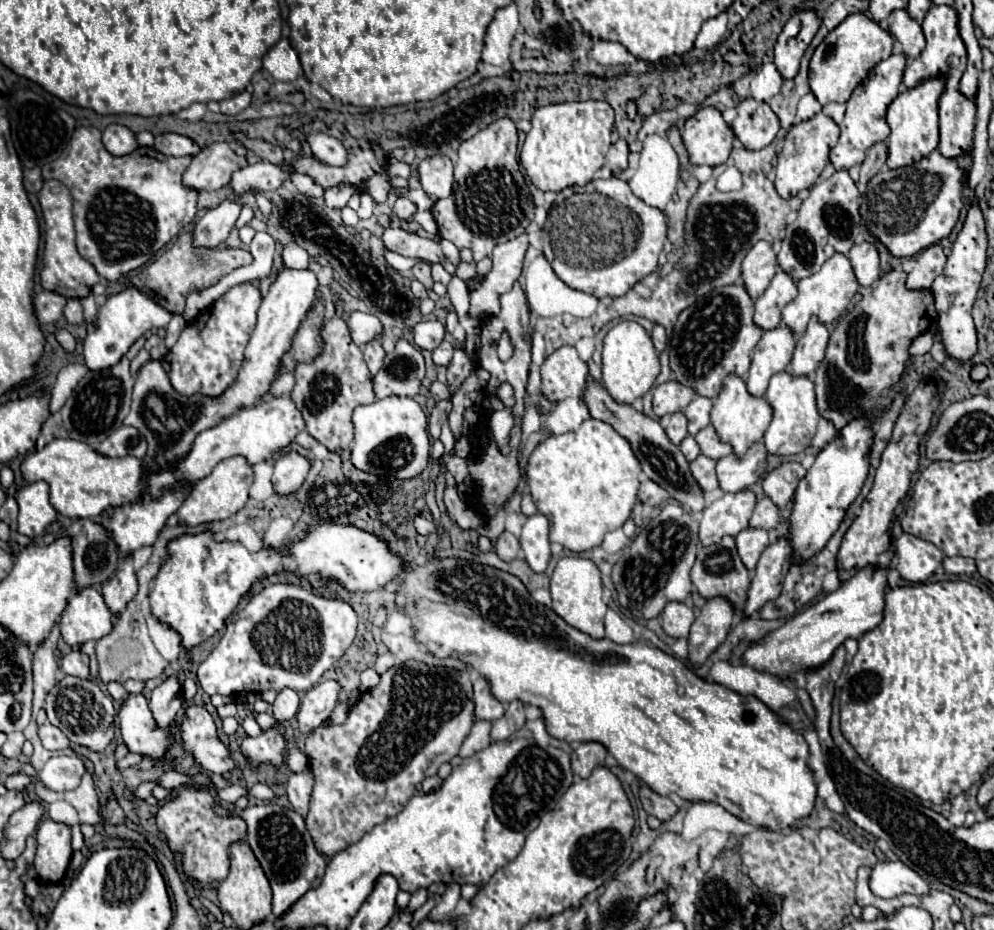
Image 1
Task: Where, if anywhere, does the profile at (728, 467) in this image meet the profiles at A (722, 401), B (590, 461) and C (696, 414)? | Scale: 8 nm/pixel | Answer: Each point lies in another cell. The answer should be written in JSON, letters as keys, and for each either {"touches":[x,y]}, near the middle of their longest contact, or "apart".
{"A":{"touches":[746,449]},"B":"apart","C":"apart"}

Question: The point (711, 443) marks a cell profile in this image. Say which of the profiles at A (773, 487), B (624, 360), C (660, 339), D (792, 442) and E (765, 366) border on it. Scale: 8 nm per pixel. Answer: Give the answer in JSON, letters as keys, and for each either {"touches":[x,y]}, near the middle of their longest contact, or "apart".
{"A":"apart","B":"apart","C":"apart","D":"apart","E":"apart"}

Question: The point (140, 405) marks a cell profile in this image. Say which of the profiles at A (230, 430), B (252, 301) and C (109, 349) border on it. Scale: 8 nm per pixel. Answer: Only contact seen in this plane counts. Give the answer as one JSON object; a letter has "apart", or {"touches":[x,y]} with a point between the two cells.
{"A":{"touches":[195,438]},"B":{"touches":[234,379]},"C":"apart"}

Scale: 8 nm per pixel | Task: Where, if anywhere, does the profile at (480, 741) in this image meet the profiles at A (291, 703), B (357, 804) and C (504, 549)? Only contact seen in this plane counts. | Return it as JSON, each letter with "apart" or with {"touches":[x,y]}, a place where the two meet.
{"A":"apart","B":{"touches":[466,737]},"C":"apart"}

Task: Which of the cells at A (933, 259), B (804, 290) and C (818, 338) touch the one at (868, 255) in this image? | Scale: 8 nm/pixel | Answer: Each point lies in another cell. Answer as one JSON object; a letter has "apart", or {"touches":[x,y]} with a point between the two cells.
{"A":"apart","B":{"touches":[853,271]},"C":"apart"}

